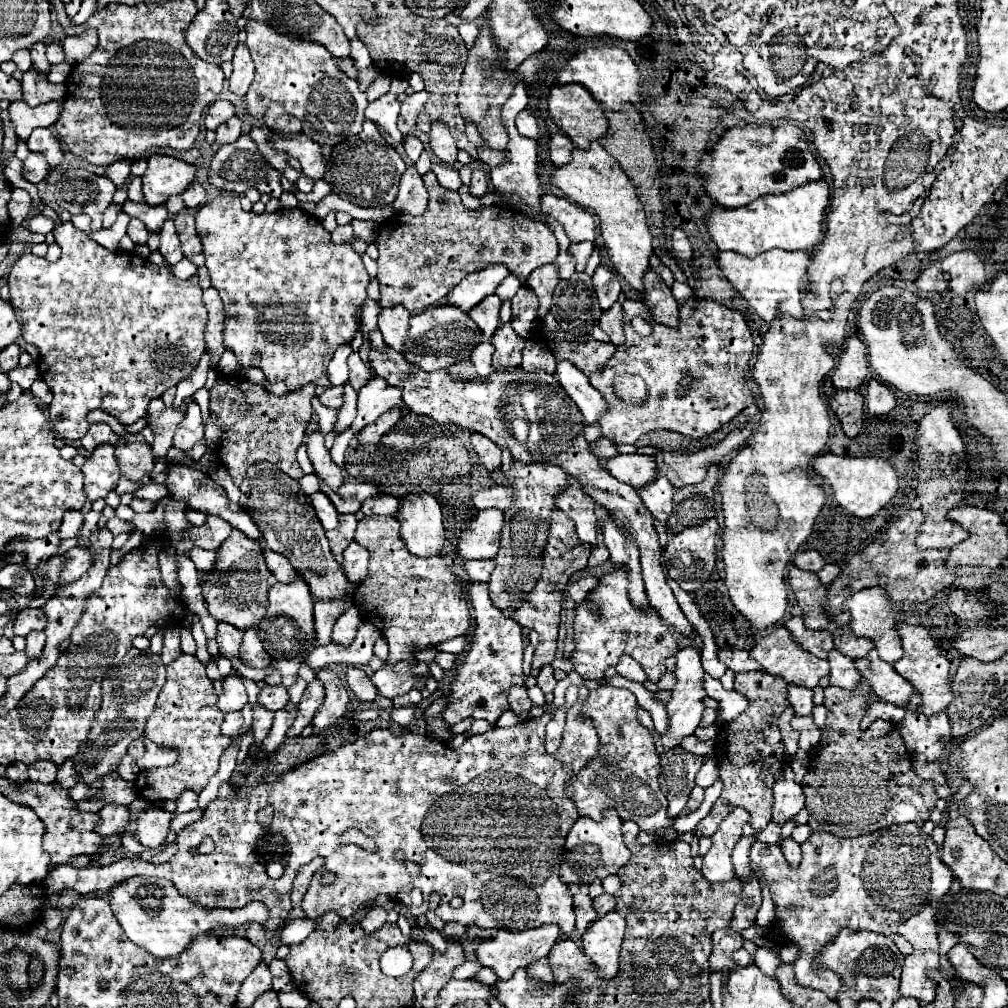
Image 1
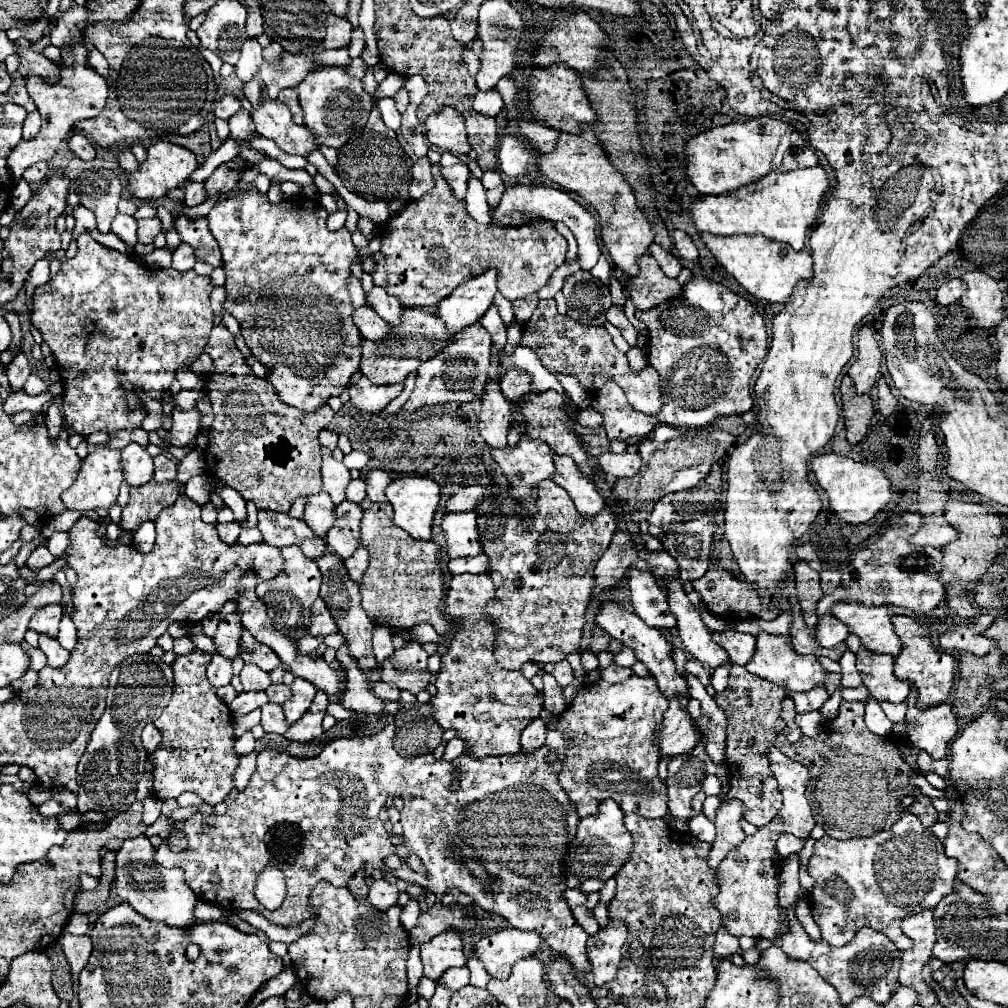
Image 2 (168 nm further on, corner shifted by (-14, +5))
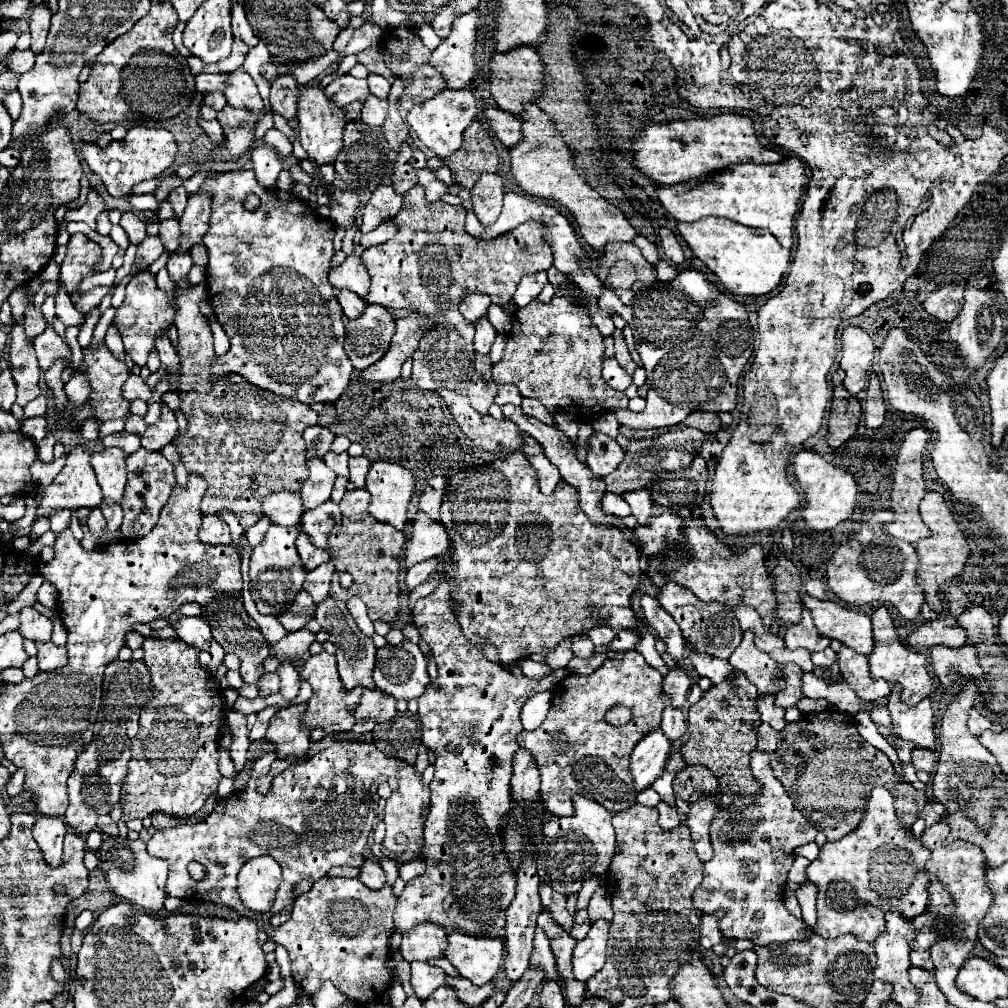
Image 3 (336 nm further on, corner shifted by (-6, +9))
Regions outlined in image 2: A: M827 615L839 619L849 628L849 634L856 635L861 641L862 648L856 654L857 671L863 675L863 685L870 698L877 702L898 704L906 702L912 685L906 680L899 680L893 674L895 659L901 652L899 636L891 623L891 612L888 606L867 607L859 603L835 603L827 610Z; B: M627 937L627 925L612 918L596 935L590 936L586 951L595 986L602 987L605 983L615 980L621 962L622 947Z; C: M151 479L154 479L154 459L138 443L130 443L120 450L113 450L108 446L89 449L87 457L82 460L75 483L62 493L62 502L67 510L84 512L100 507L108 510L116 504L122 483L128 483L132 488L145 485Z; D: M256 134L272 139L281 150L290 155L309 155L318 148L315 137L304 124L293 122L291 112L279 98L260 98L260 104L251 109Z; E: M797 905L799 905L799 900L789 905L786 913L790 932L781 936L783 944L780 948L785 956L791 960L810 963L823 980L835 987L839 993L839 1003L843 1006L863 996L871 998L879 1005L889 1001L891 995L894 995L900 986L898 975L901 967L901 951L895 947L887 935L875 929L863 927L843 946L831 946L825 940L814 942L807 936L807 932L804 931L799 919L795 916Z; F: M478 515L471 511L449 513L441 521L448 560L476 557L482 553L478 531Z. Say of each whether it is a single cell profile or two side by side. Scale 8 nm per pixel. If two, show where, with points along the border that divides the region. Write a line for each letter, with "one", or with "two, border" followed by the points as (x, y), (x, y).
A: two, border (862, 648), (867, 648), (875, 653), (890, 654), (893, 657)
B: one
C: two, border (120, 450), (119, 466), (124, 481)
D: one
E: one
F: one

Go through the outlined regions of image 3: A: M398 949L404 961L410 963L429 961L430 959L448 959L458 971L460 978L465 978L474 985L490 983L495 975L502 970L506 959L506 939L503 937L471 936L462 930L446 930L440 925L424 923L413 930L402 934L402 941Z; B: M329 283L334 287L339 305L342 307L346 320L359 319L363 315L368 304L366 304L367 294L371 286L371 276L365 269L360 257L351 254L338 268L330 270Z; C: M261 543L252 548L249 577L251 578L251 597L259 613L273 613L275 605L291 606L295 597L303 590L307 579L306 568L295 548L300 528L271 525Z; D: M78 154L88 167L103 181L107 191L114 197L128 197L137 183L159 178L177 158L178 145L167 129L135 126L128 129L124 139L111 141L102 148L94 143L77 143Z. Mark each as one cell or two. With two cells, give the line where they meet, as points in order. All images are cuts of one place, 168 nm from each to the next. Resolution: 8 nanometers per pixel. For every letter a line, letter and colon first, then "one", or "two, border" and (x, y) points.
A: two, border (448, 930), (446, 936), (447, 944), (444, 950), (445, 957)
B: two, border (336, 291), (341, 288), (348, 289), (365, 300)
C: one
D: one

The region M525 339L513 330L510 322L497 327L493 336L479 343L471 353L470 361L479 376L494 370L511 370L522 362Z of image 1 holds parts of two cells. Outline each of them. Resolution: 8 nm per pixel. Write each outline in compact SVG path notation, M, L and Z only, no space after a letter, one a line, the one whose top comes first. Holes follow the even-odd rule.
M511 321L500 324L488 340L494 346L492 355L494 370L511 370L522 363L521 354L525 339L513 330Z
M487 339L479 343L471 353L470 361L476 368L479 376L487 376L494 371L492 364L492 355L494 353L494 346Z

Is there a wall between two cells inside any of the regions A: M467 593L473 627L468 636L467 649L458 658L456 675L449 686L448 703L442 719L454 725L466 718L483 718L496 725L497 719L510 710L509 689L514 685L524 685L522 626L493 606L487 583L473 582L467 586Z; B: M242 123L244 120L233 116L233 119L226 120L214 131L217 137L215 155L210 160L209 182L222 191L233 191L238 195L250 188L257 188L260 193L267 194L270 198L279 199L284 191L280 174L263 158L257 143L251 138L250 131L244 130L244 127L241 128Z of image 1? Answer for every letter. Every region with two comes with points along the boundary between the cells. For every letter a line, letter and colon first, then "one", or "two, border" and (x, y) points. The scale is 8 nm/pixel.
A: one
B: two, border (243, 129), (236, 139), (215, 148)

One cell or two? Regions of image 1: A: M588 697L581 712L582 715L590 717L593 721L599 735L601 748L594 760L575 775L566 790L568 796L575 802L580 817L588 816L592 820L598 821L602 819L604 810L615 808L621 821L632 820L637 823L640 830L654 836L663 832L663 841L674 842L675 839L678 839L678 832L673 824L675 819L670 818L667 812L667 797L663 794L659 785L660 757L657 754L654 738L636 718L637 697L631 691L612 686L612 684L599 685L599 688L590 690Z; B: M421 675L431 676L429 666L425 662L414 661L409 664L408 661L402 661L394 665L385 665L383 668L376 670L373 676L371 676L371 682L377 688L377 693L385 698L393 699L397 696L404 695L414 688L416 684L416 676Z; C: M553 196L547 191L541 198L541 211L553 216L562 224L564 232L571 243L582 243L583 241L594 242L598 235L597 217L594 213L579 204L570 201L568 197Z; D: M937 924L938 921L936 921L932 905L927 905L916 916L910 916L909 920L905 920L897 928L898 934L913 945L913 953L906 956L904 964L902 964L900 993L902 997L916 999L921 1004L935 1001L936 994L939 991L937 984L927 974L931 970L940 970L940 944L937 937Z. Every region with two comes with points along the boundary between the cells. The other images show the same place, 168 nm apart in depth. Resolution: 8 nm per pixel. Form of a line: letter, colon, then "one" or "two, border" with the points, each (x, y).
A: one
B: one
C: one
D: one

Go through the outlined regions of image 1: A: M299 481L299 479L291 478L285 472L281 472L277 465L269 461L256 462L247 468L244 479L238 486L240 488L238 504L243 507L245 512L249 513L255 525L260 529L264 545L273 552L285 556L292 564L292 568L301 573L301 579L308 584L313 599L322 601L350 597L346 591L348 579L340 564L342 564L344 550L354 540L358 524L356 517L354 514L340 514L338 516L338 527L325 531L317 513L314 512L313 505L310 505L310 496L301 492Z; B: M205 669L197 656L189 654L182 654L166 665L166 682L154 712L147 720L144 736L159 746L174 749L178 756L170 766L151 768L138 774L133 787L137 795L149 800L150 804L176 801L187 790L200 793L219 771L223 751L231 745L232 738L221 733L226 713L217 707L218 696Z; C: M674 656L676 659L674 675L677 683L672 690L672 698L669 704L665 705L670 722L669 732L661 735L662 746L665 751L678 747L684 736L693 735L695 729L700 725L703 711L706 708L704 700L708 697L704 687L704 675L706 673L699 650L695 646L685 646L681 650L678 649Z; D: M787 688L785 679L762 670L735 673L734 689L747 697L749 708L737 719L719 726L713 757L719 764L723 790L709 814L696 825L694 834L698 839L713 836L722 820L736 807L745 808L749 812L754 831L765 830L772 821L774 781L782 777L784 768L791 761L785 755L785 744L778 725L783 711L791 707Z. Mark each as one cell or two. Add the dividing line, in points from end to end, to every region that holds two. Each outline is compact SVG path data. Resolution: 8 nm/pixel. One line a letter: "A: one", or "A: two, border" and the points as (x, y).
A: two, border (326, 531), (329, 549), (339, 565)
B: one
C: one
D: one

